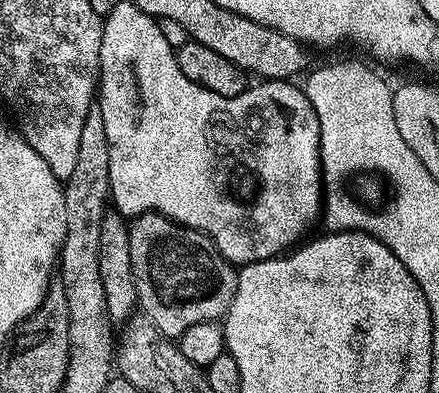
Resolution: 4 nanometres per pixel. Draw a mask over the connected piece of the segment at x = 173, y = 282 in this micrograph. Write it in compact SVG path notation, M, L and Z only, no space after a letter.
M154 213L132 218L129 226L138 306L151 324L175 341L192 325L222 320L237 293L239 276L211 238Z

